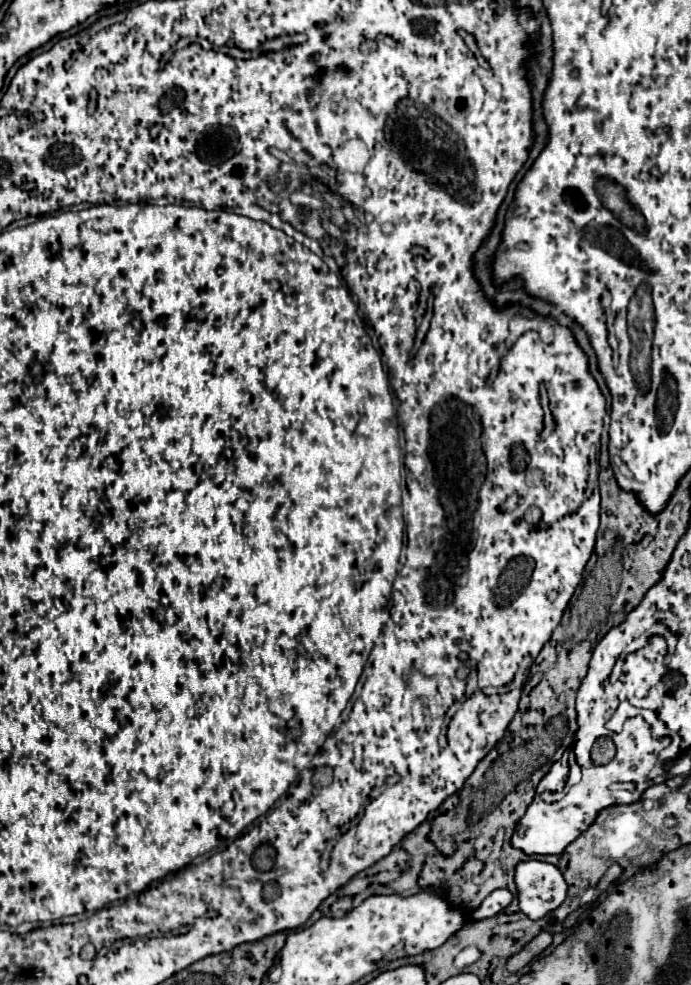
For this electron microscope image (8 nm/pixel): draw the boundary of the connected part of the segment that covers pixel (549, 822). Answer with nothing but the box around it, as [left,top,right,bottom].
[512,718,664,854]

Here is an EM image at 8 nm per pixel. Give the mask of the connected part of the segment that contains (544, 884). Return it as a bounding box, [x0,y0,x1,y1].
[514,860,568,920]

